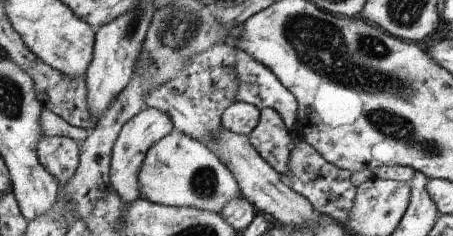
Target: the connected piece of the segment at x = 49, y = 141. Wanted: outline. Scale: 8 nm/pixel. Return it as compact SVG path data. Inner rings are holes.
M47 137L37 146L39 162L46 166L51 174L58 178L60 188L65 188L77 172L80 165L82 145L69 137Z

